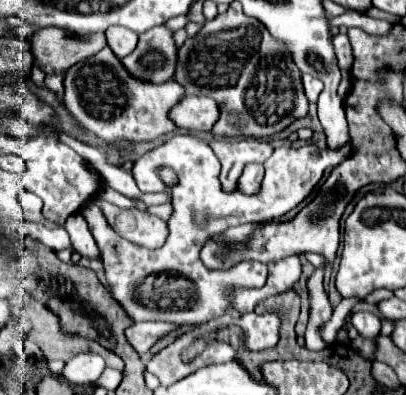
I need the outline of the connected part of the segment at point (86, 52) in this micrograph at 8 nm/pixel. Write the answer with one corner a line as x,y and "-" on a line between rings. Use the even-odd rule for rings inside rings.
42,28
36,30
32,40
34,66
44,74
66,74
72,64
94,56
100,48
106,46
104,34
96,36
64,36
60,28

